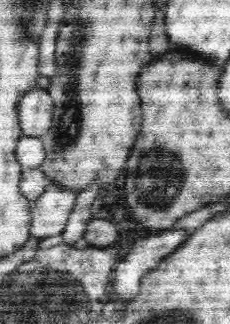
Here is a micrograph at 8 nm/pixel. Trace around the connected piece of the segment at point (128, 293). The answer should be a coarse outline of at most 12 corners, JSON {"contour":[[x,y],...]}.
{"contour":[[189,231],[134,243],[119,261],[112,297],[135,299],[141,277],[175,251]]}

